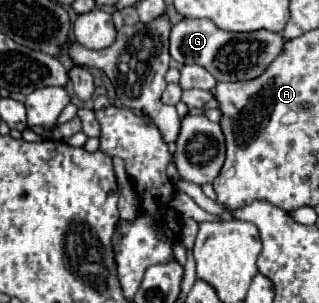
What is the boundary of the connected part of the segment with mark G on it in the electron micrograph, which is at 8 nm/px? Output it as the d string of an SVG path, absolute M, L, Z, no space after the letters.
M182 19L170 31L170 57L180 65L202 65L216 81L248 81L262 75L280 51L286 39L274 31L228 33L210 19Z

